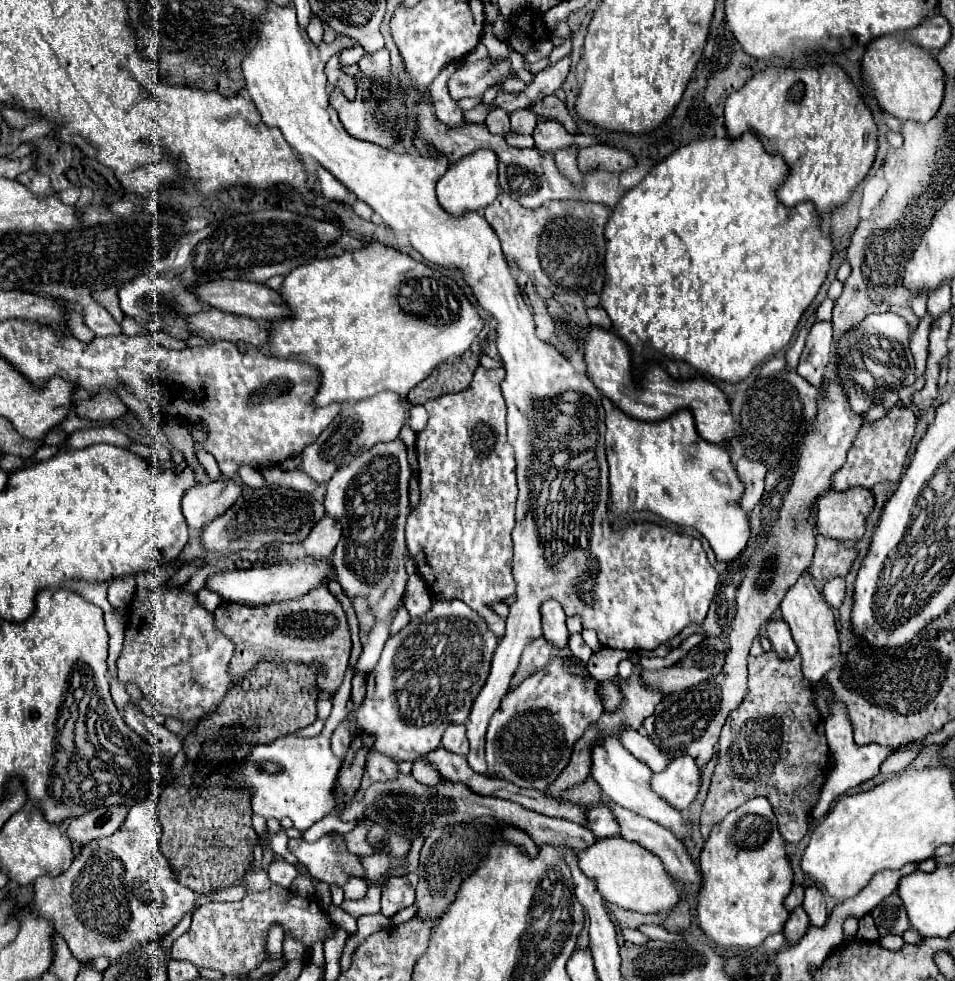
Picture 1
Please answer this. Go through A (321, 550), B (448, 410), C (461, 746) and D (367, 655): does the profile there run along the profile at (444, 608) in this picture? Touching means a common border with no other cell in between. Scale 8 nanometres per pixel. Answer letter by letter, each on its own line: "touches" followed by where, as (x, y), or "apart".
A: apart
B: touches (474, 611)
C: touches (446, 730)
D: touches (380, 655)

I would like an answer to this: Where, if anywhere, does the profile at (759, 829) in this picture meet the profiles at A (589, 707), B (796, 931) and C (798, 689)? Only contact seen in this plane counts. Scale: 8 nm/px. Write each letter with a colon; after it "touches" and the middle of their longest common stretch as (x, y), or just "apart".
A: apart
B: touches (785, 921)
C: touches (751, 799)

